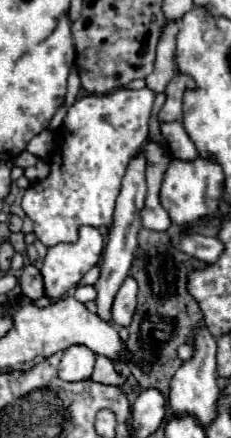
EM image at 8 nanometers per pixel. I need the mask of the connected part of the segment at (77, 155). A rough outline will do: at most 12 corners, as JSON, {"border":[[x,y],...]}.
{"border":[[155,93],[85,95],[21,201],[43,245],[111,223]]}

